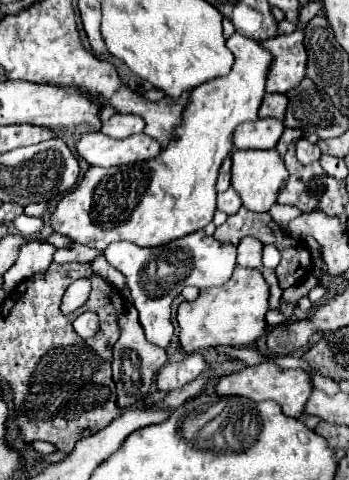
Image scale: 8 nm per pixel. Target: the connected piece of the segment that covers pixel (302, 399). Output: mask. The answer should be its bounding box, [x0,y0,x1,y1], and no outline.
[214,362,312,418]

